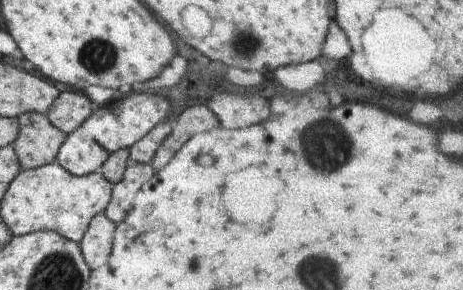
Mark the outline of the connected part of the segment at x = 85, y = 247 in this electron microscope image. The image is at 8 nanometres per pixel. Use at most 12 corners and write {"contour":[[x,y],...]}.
{"contour":[[96,214],[79,246],[93,270],[112,253],[116,224]]}

